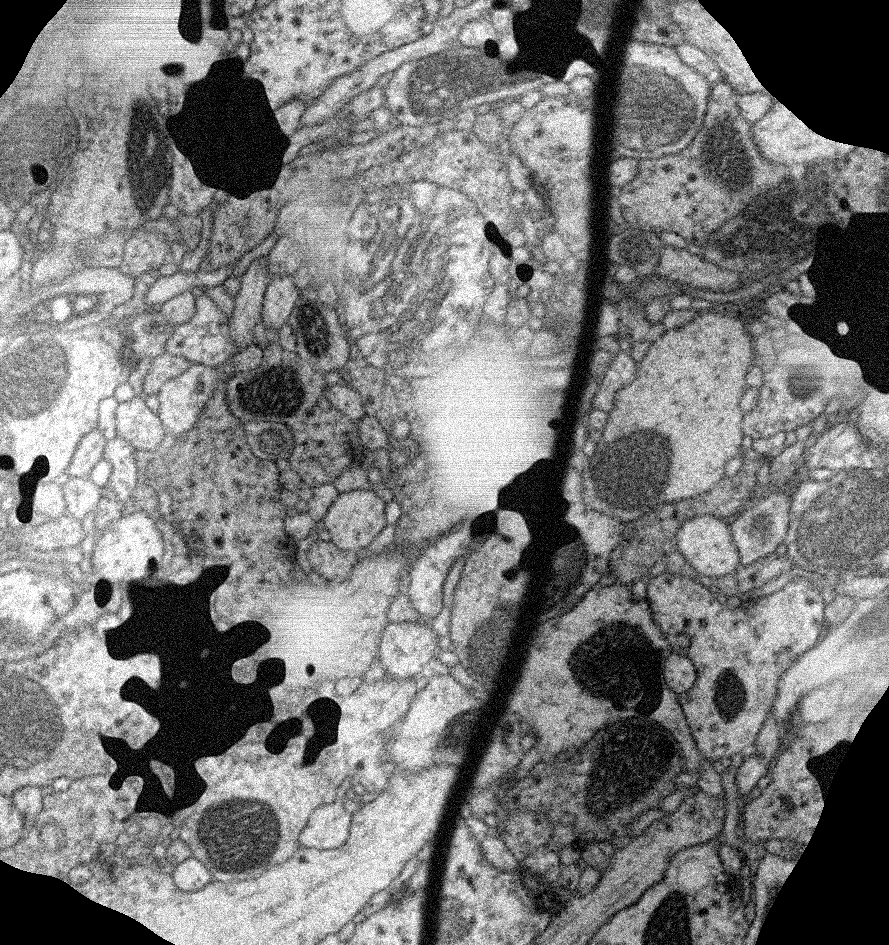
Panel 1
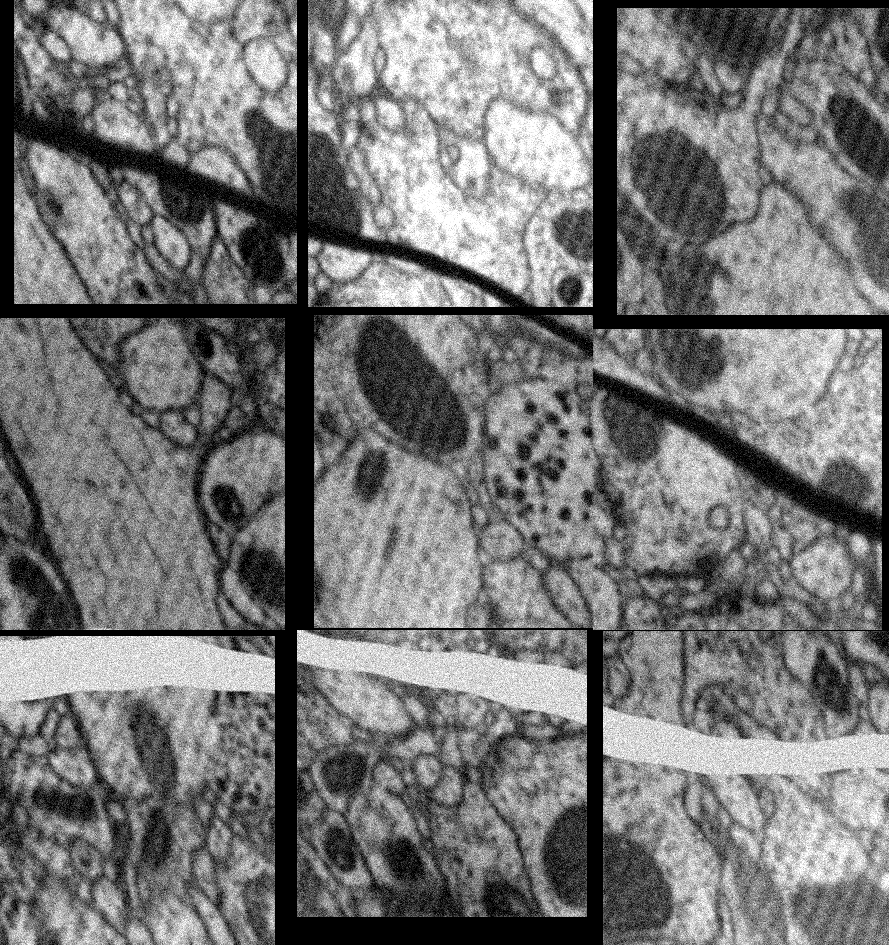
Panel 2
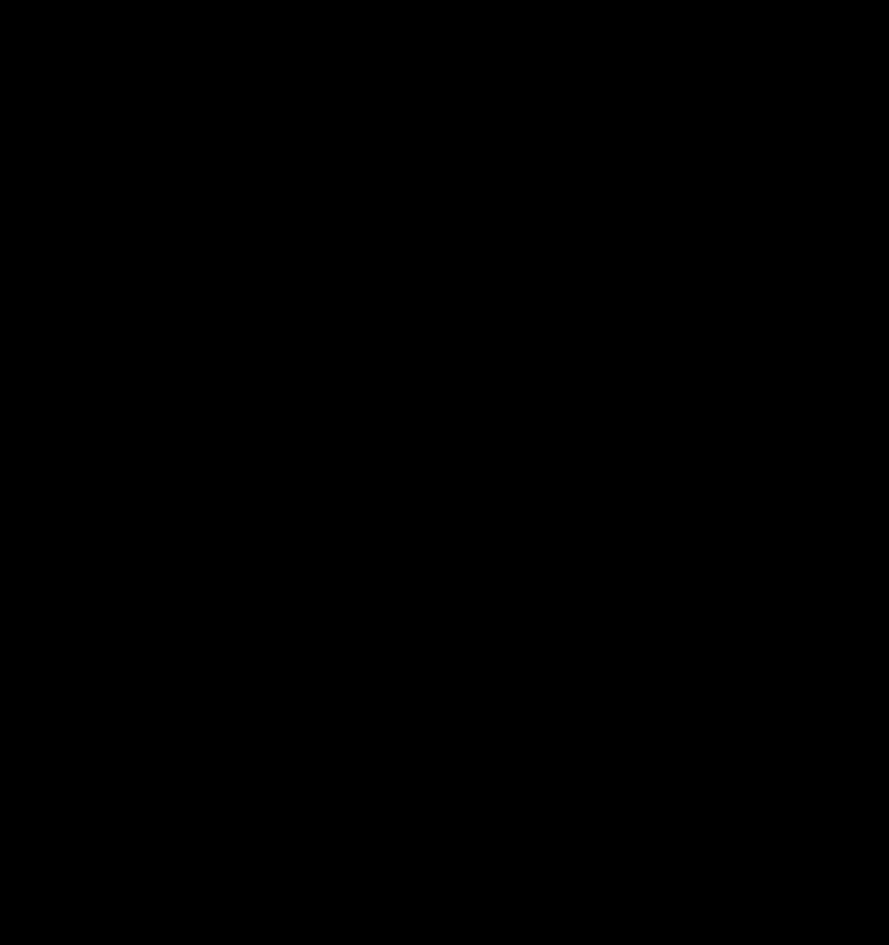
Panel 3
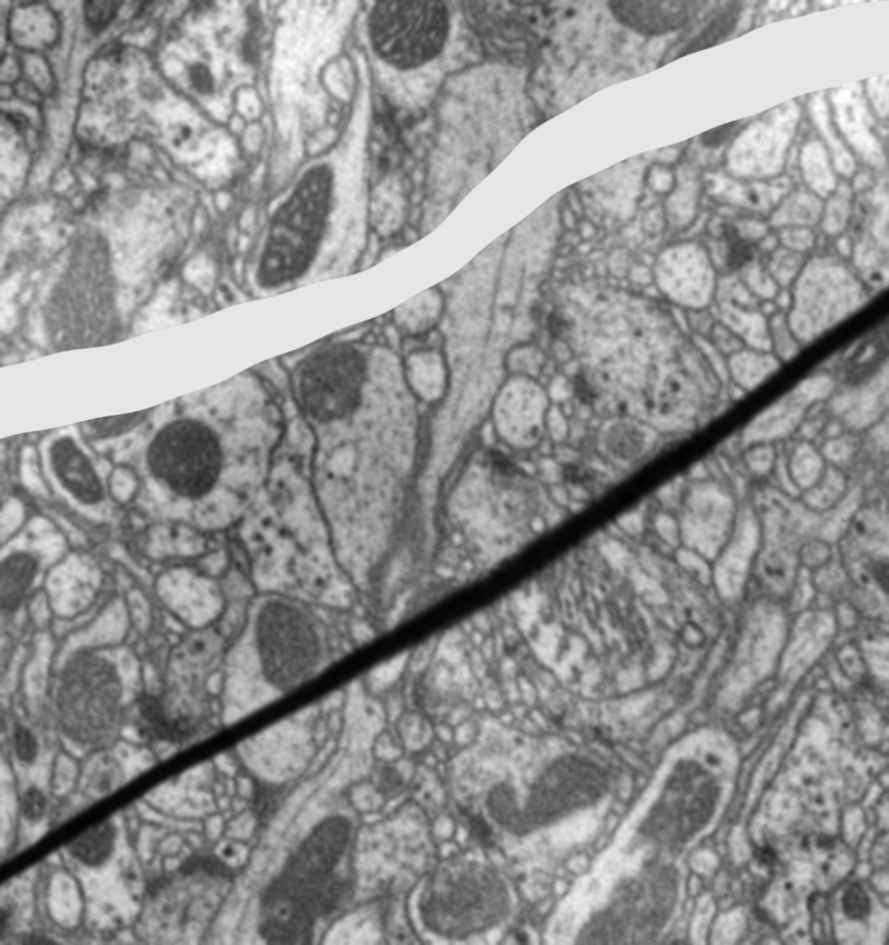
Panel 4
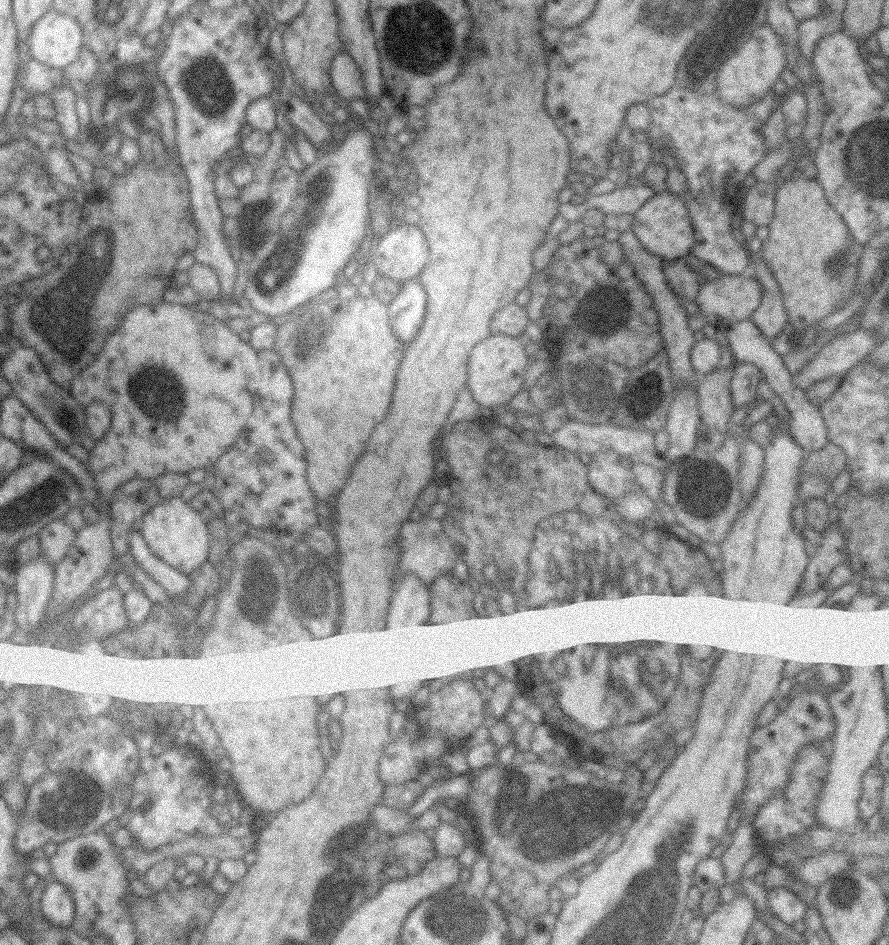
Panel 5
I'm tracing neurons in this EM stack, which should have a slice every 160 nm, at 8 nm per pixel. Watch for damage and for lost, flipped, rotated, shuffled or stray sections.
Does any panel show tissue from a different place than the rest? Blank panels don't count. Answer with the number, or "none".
2

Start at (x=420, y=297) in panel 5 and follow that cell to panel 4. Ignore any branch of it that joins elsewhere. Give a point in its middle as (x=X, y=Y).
(x=427, y=372)

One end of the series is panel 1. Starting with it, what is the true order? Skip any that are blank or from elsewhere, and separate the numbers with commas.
1, 4, 5

